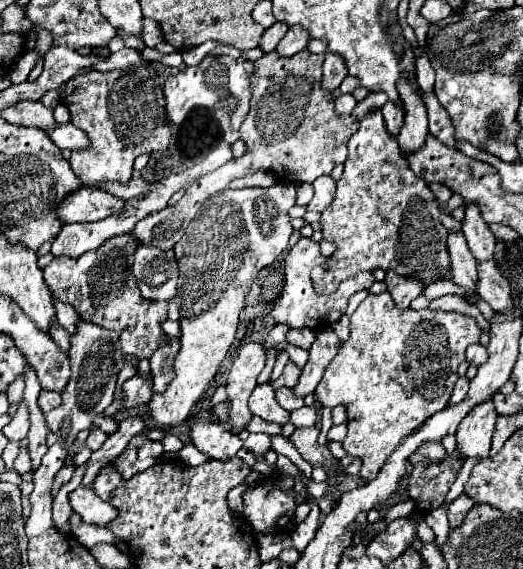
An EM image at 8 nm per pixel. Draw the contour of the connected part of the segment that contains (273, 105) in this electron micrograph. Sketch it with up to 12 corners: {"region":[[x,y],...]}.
{"region":[[324,55],[256,61],[248,151],[138,221],[174,249],[200,205],[250,171],[312,183],[360,123],[322,89]]}

